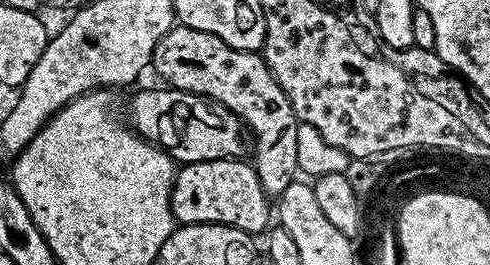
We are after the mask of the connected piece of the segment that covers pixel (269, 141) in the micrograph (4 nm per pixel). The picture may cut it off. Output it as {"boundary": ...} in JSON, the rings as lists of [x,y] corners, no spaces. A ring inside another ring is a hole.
{"boundary":[[[178,23],[162,36],[160,43],[156,43],[152,69],[166,80],[163,82],[169,88],[198,93],[215,105],[223,105],[242,120],[251,134],[255,133],[252,164],[264,191],[271,198],[277,199],[284,187],[299,176],[296,153],[298,116],[292,111],[288,95],[284,95],[280,83],[276,83],[261,52],[237,49],[208,31]]]}

